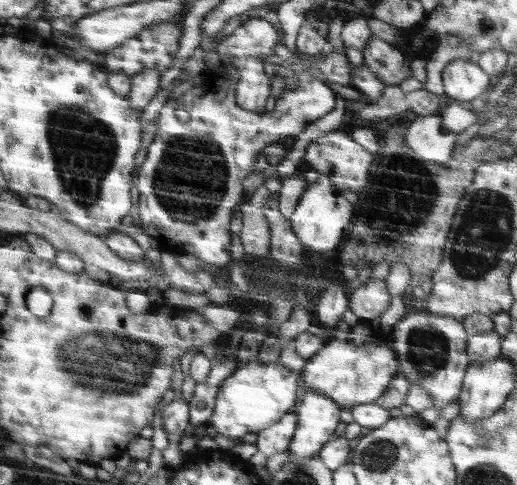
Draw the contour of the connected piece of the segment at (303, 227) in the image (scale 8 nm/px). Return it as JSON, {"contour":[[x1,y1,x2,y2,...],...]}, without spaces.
{"contour":[[320,175,315,183,308,185,302,193,294,213,291,215,291,231,298,240,307,246,309,250,326,252,338,247,338,242,344,234,344,228,348,226,352,218,352,204,340,194,340,190,328,180,327,176]]}

